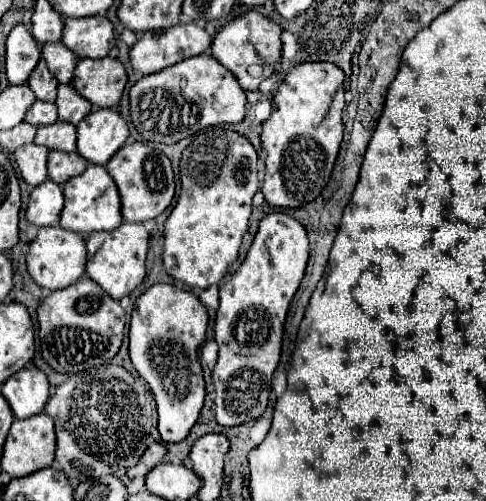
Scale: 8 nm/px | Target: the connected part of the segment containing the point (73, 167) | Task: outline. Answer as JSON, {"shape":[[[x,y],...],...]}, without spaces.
{"shape":[[[51,150],[47,166],[49,166],[49,178],[57,184],[63,184],[69,178],[81,174],[87,168],[87,162],[77,152]]]}

